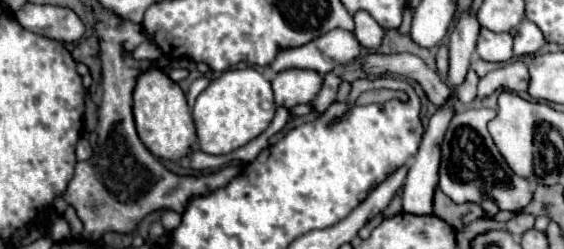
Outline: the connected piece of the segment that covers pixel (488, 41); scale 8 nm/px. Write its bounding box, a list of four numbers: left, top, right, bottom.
[477,29,513,61]

